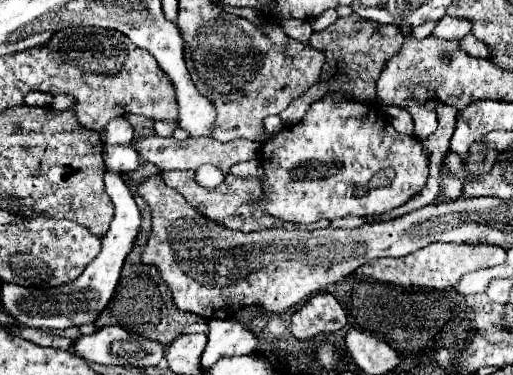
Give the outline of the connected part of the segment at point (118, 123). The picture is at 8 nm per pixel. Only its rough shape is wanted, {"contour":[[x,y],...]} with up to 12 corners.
{"contour":[[126,118],[106,124],[100,136],[104,144],[126,144],[134,128]]}

